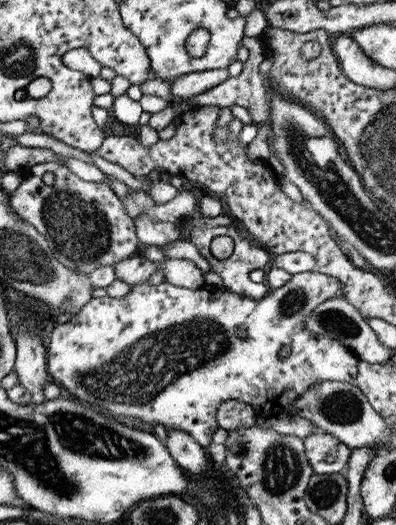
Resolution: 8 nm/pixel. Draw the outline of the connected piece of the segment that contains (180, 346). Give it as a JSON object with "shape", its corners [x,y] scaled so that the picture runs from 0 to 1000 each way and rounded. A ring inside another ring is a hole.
{"shape":[[[773,516],[765,520],[737,522],[705,550],[679,554],[664,570],[639,573],[631,566],[606,566],[591,558],[578,558],[568,550],[520,549],[520,550],[467,550],[452,545],[434,545],[409,537],[402,543],[379,545],[366,537],[331,549],[331,554],[303,566],[306,570],[242,566],[227,570],[202,590],[199,596],[167,615],[136,617],[136,623],[121,642],[121,659],[116,665],[116,705],[129,724],[167,743],[167,749],[192,756],[197,768],[210,768],[220,775],[232,775],[268,787],[278,794],[303,800],[313,792],[343,794],[354,802],[376,808],[404,808],[419,815],[444,815],[475,825],[495,844],[520,853],[530,844],[535,829],[556,815],[545,810],[545,777],[553,768],[568,760],[596,760],[616,771],[631,771],[646,796],[679,796],[707,787],[735,787],[737,768],[753,756],[778,747],[785,735],[823,726],[854,726],[869,731],[899,733],[902,688],[907,686],[879,661],[859,657],[856,650],[783,632],[773,625],[778,600],[823,570],[836,566],[864,566],[861,545],[846,530],[826,528],[803,516]],[[712,661],[735,663],[735,674],[707,682],[702,672]]]}

